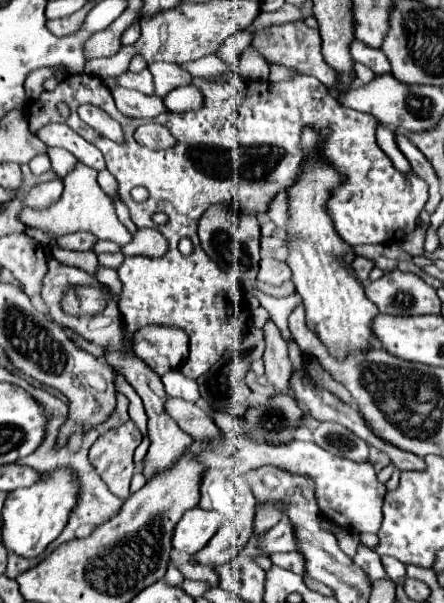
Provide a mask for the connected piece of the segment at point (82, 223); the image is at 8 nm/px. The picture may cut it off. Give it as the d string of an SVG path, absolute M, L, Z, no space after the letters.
M76 162L76 166L66 174L66 178L64 178L64 192L62 192L60 200L54 206L48 206L44 210L36 210L36 208L24 206L20 210L20 214L18 214L18 218L22 220L24 226L42 230L50 238L50 242L54 242L56 238L60 238L64 234L70 234L74 230L90 230L96 238L112 240L112 242L116 242L120 246L124 246L124 244L128 244L132 240L132 234L118 220L118 216L114 212L112 200L98 186L96 170L88 168L82 162Z

